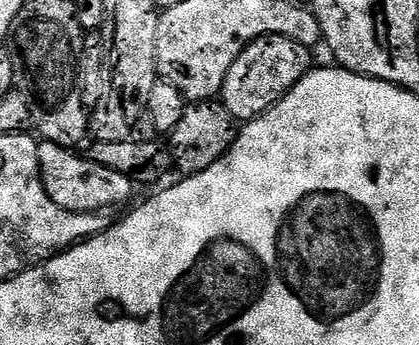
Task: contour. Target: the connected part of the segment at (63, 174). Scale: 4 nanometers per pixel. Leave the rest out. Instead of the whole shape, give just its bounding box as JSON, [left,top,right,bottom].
[36,140,136,213]

